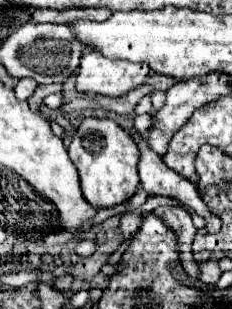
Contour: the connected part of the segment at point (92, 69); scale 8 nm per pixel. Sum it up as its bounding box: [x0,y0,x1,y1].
[77,49,149,97]

